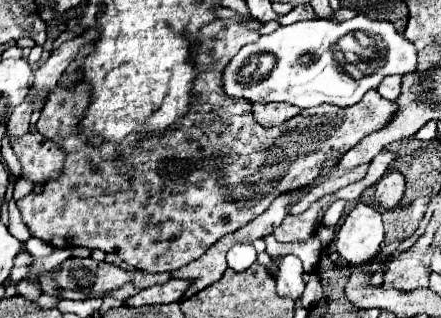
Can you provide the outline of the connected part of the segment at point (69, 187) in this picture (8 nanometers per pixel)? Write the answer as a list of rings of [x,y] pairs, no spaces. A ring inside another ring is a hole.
[[[216,18],[206,24],[198,38],[198,74],[188,114],[178,120],[176,128],[170,128],[164,134],[146,136],[134,148],[122,150],[122,154],[110,142],[102,142],[100,138],[88,142],[78,134],[78,120],[90,100],[90,92],[86,92],[84,84],[76,84],[72,90],[58,86],[50,92],[36,130],[56,142],[64,150],[66,160],[58,180],[50,180],[40,194],[28,194],[16,202],[30,234],[56,248],[98,248],[104,252],[116,252],[132,268],[146,272],[172,272],[202,256],[222,236],[242,228],[266,212],[276,196],[308,186],[312,180],[322,176],[324,162],[338,158],[354,148],[364,136],[386,126],[396,112],[396,104],[384,100],[376,90],[370,90],[358,104],[346,108],[320,104],[300,110],[300,114],[286,120],[286,124],[262,128],[262,124],[254,120],[254,114],[250,112],[252,104],[248,100],[230,100],[226,92],[222,92],[222,68],[226,68],[242,46],[258,38],[258,32],[252,32],[244,24],[236,24],[232,20]],[[116,158],[120,158],[126,166],[120,166],[118,170],[118,164],[114,164]]]

